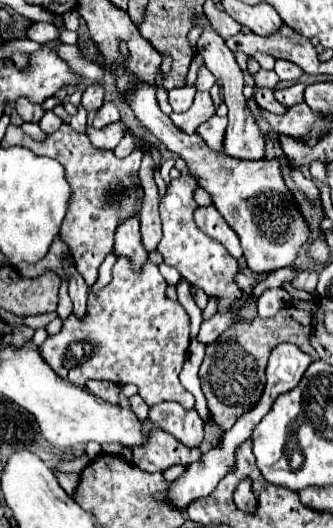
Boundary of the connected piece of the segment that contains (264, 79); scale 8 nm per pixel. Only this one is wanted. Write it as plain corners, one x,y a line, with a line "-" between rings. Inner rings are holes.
260,70
256,76
254,76
254,80
256,80
256,84
258,86
262,86
262,88
276,88
278,86
278,82
280,82
280,78
278,78
278,74
274,72
274,70

